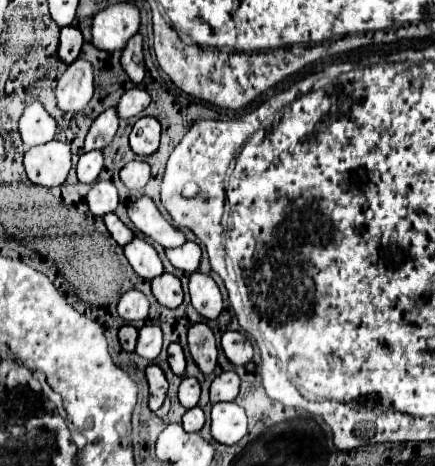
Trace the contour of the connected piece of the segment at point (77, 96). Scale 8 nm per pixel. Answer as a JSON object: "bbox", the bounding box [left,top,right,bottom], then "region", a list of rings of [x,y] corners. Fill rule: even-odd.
{"bbox":[56,59,94,111],"region":[[[76,59],[68,65],[56,87],[58,109],[80,111],[94,95],[94,67],[86,59]]]}

